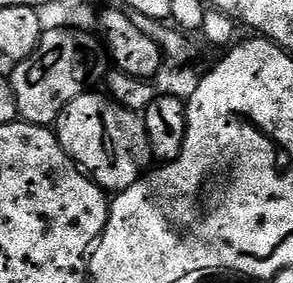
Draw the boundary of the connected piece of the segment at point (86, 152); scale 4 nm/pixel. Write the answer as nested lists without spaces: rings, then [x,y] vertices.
[[[89,91],[71,101],[54,123],[54,132],[72,160],[101,189],[129,189],[135,181],[145,176],[149,168],[148,161],[153,160],[148,132],[143,120],[133,110],[117,105],[107,96],[99,97],[98,94],[99,92]]]

